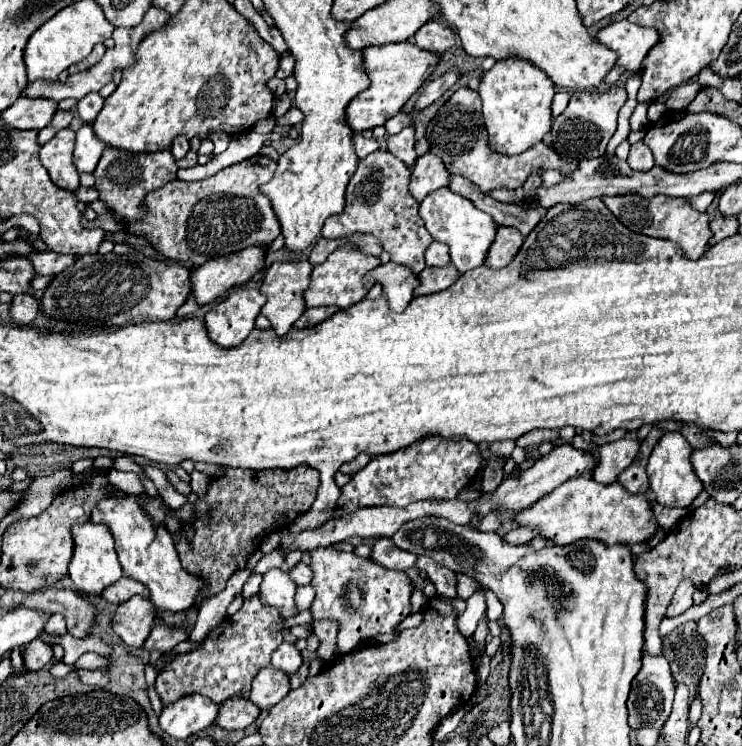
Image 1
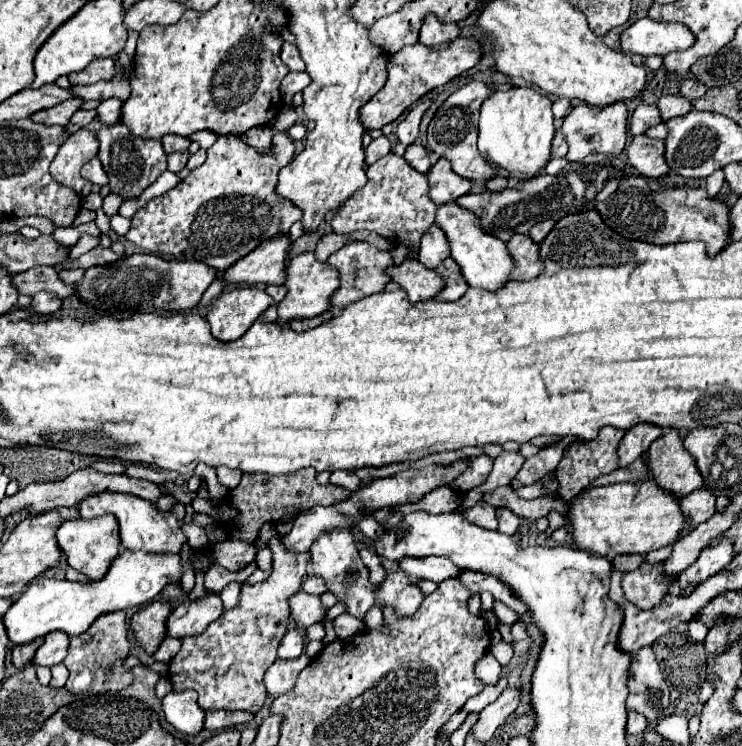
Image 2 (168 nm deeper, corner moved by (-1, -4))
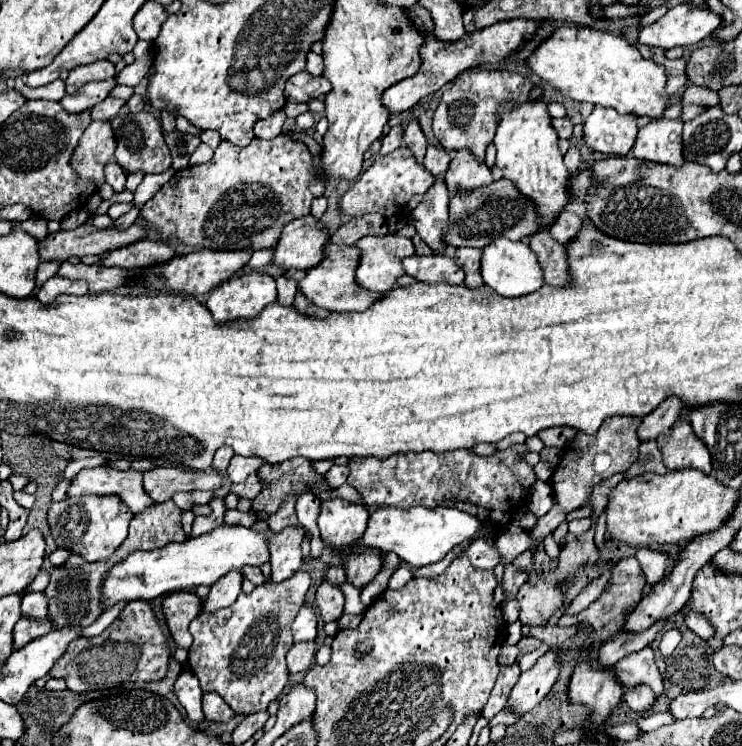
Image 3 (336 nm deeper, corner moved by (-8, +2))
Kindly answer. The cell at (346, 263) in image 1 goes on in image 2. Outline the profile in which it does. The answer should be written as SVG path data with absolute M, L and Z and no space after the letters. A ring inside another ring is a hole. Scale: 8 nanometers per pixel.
M348 242L344 248L340 248L338 252L334 252L328 258L328 264L332 264L334 268L338 268L340 272L340 288L338 292L332 296L332 312L338 314L340 310L344 310L348 304L358 302L370 294L378 294L384 290L384 286L390 282L386 268L392 266L392 256L390 252L382 252L376 246L368 244L368 242Z

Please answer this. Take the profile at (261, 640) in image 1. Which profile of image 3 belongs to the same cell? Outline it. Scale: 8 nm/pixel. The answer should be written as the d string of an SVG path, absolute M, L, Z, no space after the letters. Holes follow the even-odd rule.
M295 572L285 582L265 582L251 594L239 594L233 606L213 614L199 614L189 632L193 644L189 648L189 668L199 678L203 692L217 692L235 714L255 714L283 694L289 672L285 654L293 646L291 624L303 606L311 586L307 572Z

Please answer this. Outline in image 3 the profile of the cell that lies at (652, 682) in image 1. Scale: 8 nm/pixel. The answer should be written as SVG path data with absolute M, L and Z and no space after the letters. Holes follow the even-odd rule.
M645 646L643 650L621 658L615 664L615 674L619 682L627 688L645 684L645 686L651 686L651 690L655 692L655 698L663 694L663 678L657 670L655 652L651 646Z

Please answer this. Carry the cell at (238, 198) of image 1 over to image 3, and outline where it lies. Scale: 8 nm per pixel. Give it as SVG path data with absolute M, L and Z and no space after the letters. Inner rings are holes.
M283 132L273 140L253 138L249 146L231 146L231 142L221 140L209 162L177 170L175 176L143 206L141 218L143 226L147 230L153 228L161 240L175 238L181 244L211 250L263 250L277 244L287 222L309 216L311 202L323 196L323 190L325 180L319 166L313 162L309 148L299 140L293 140L289 132Z

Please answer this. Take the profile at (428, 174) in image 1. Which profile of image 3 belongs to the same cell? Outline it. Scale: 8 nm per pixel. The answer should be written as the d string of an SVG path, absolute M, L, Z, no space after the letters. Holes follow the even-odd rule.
M457 150L445 172L445 184L451 194L455 194L455 190L475 190L479 186L487 186L491 180L491 170L483 162L477 162L467 150Z

